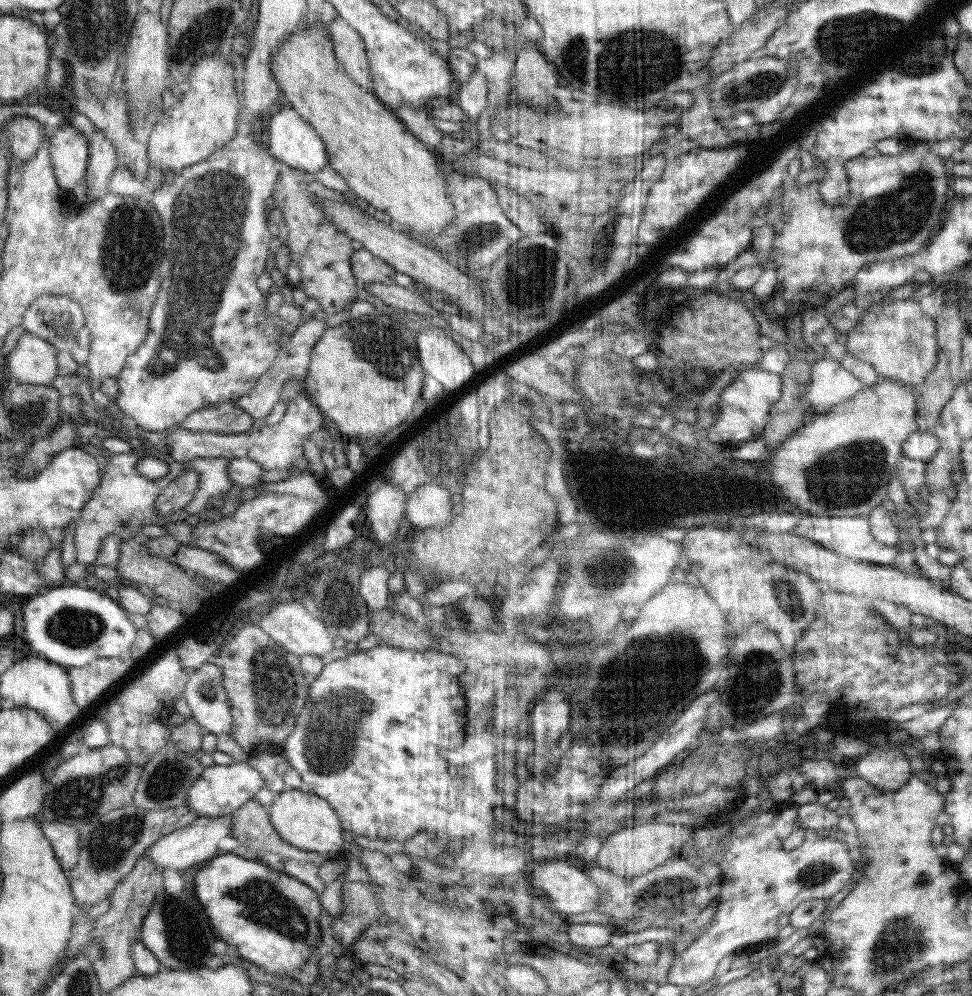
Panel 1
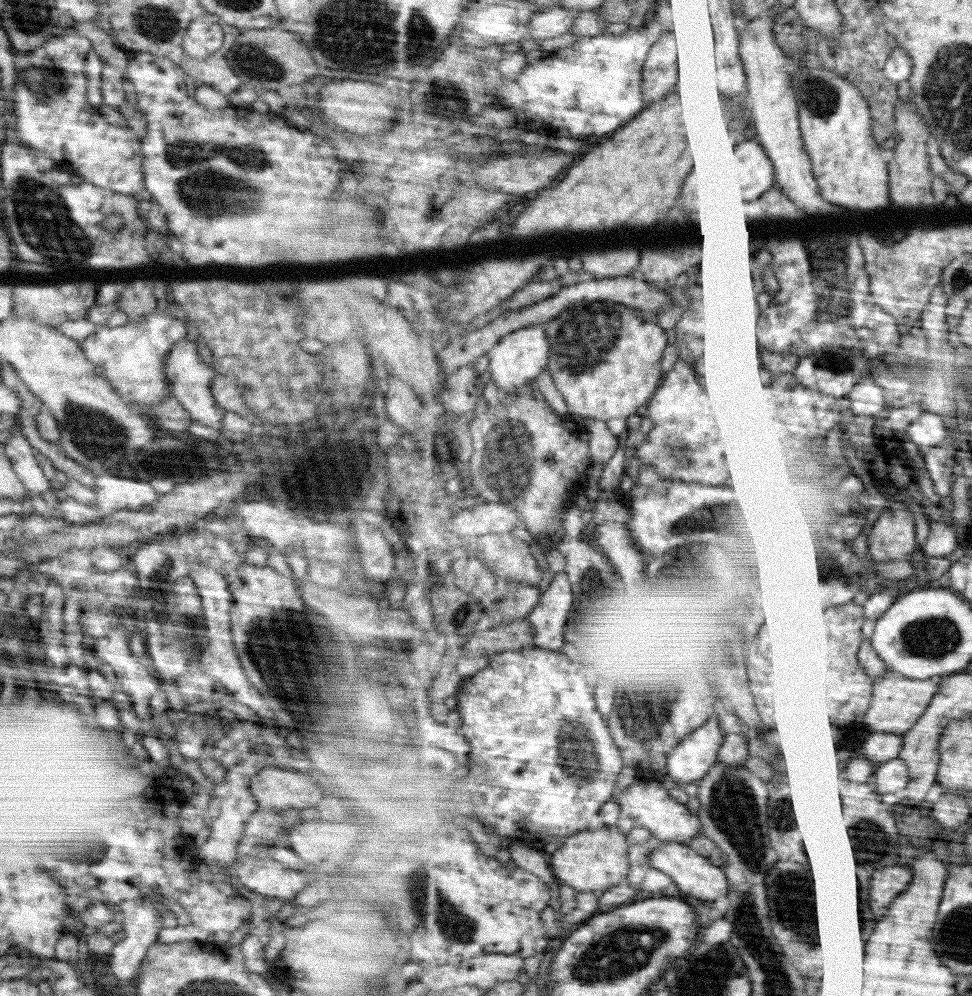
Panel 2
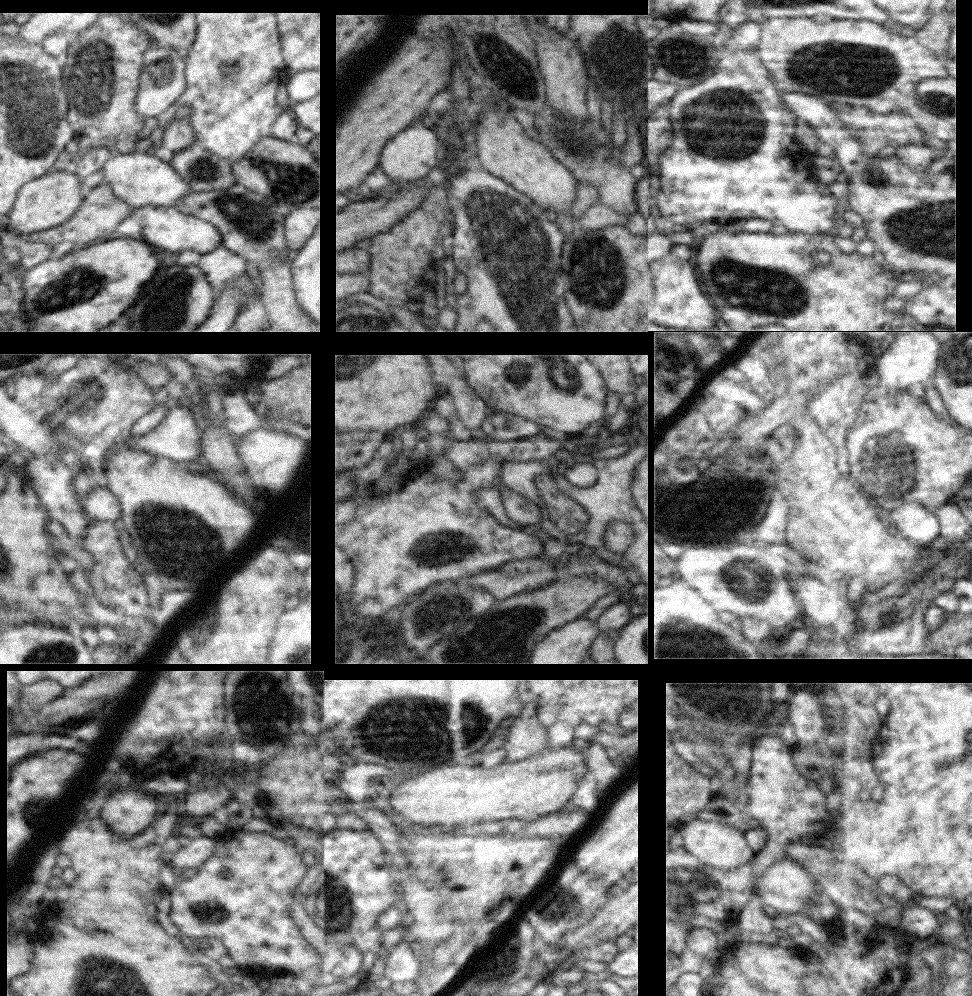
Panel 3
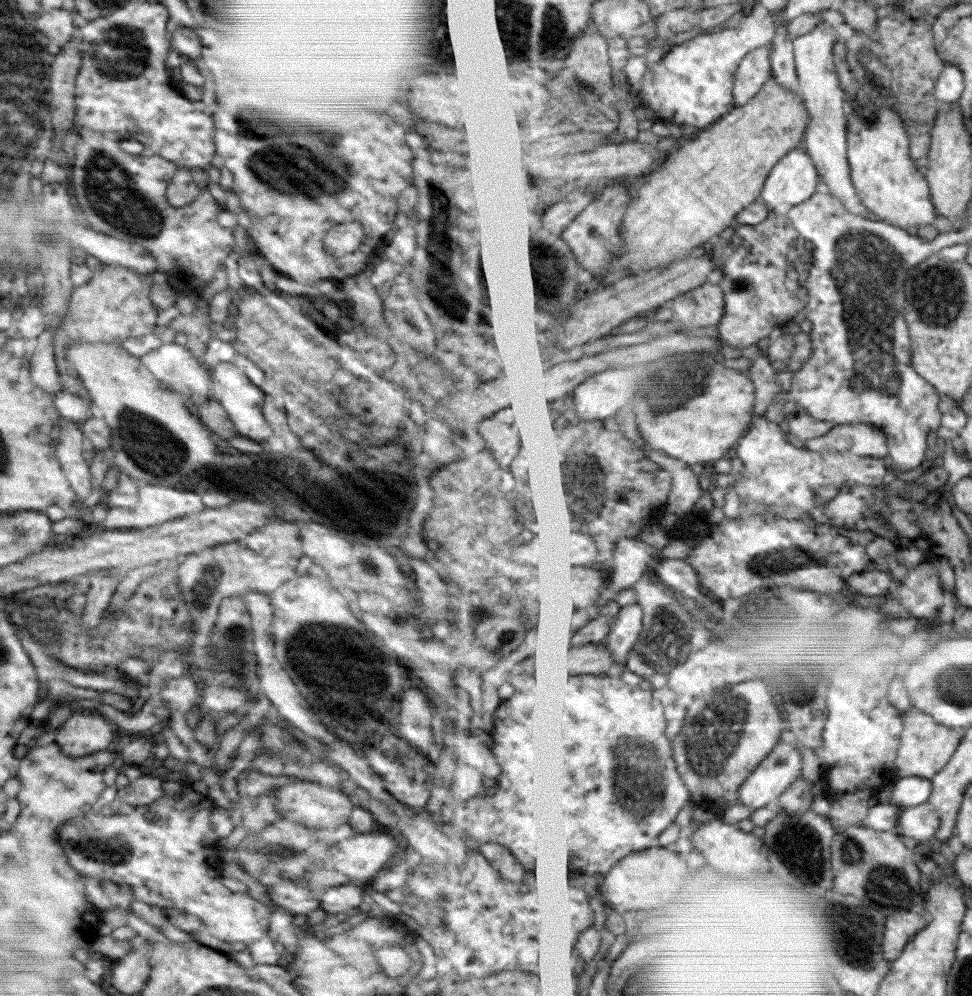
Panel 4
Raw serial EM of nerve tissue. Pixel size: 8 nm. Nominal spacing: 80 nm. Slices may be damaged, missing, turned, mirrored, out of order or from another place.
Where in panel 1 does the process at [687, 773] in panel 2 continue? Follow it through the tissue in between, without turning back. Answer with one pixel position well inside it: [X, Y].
[204, 697]

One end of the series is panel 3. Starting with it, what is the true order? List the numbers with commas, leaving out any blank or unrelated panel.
3, 1, 4, 2

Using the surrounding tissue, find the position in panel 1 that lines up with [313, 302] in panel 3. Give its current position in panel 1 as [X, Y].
[52, 929]

